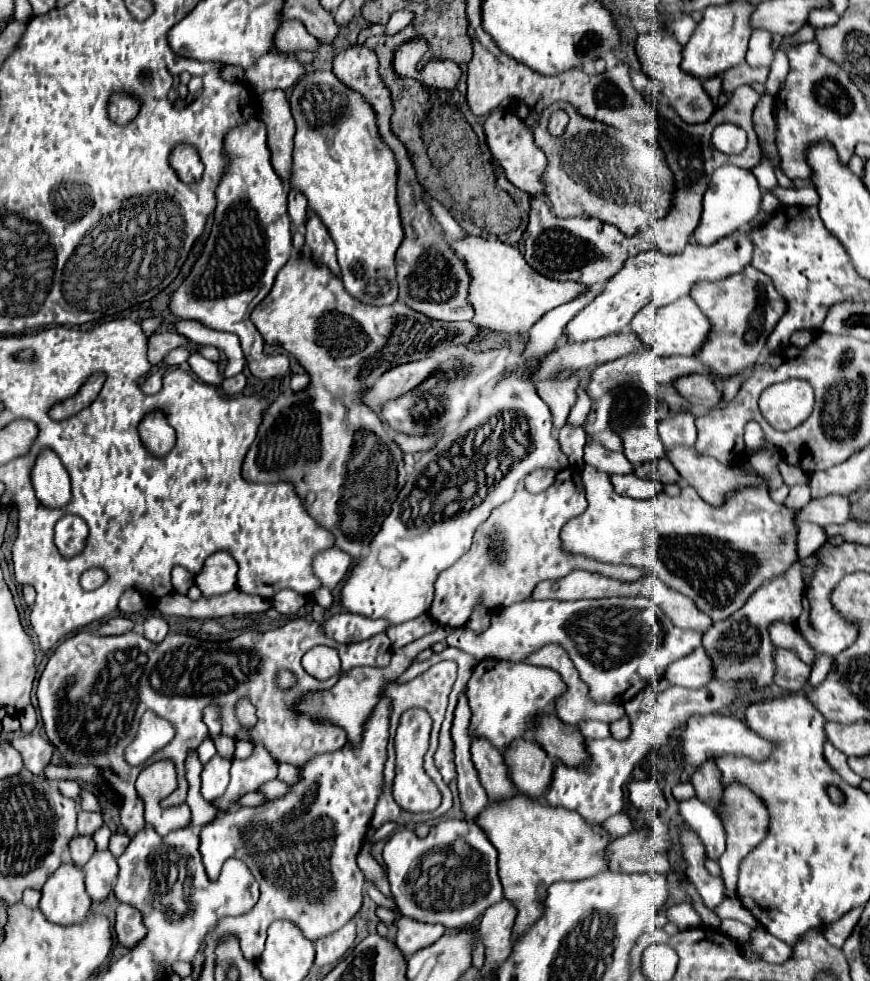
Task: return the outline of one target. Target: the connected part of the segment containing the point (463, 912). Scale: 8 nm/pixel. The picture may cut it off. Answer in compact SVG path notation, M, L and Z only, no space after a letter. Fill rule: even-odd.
M441 821L431 827L425 839L419 839L411 829L399 827L385 843L383 861L387 865L391 893L401 913L421 923L441 923L445 929L463 929L483 915L487 907L503 899L503 887L497 877L497 851L487 835L469 821ZM449 851L459 855L459 867L449 861Z

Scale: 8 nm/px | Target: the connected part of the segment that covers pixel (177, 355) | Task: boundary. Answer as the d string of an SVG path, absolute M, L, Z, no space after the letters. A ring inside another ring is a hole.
M179 347L179 349L173 349L173 351L171 351L171 353L169 353L169 355L163 359L163 363L165 363L167 367L177 367L177 365L185 363L189 355L191 355L191 351L189 351L189 349Z

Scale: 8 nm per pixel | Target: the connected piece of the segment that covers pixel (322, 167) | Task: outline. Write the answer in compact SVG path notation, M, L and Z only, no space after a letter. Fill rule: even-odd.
M315 69L307 71L301 81L297 81L291 89L289 97L291 115L297 125L297 133L293 139L293 163L289 187L291 191L299 191L307 199L307 209L315 213L337 247L337 259L341 267L343 281L347 283L347 291L361 303L367 305L389 305L397 301L397 281L395 281L395 265L393 257L397 247L401 245L401 219L395 199L395 183L397 183L397 165L391 149L383 145L377 127L373 109L359 97L347 89L331 71Z

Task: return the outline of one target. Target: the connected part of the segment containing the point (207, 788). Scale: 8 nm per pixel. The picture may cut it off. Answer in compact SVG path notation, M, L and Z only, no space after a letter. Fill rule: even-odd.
M213 755L203 765L201 795L207 801L215 801L215 799L219 799L225 793L225 789L229 785L229 767L231 767L231 761L223 759L221 755Z

